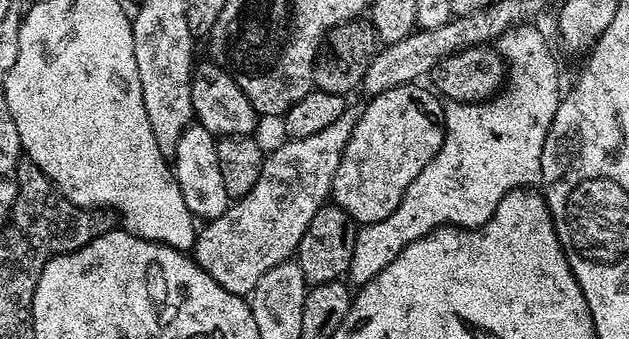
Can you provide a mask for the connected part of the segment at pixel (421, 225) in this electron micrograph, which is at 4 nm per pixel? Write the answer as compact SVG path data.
M536 23L516 25L494 42L495 52L506 62L506 87L501 88L495 97L486 101L448 101L444 105L444 143L438 155L434 155L434 159L422 167L422 175L418 175L418 179L406 187L406 195L402 195L402 203L398 203L395 211L378 223L357 228L354 259L347 271L347 276L352 277L353 286L359 287L374 279L374 275L390 267L390 263L394 263L397 255L408 245L433 233L440 226L476 229L495 215L496 208L510 191L541 184L542 147L560 106L562 88L560 65L538 26Z

